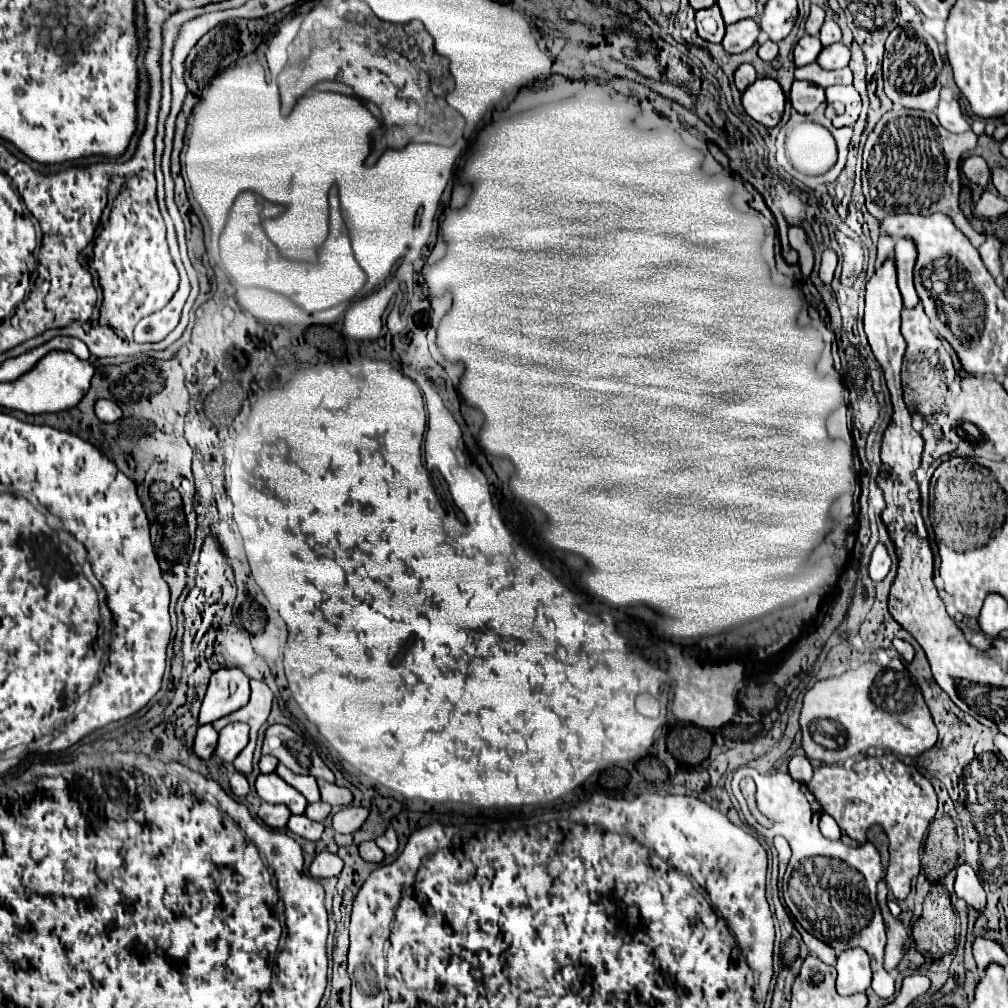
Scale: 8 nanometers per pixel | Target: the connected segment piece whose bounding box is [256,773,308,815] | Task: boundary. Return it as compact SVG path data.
M276 773L258 775L258 779L256 779L256 791L258 791L258 795L260 795L262 801L284 803L296 815L302 815L304 809L306 809L306 805L308 805L308 801L304 801L304 797L300 797L300 793L296 793L296 789L292 789Z

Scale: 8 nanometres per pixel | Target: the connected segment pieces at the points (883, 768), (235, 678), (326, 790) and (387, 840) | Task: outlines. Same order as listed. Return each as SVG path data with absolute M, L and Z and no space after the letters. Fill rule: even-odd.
M888 753L888 755L880 755L880 757L866 757L858 763L854 763L852 769L844 769L842 765L818 767L818 769L814 769L814 777L808 783L808 789L820 803L821 812L834 817L838 827L852 839L866 841L866 831L870 825L884 825L884 831L890 841L890 865L888 865L886 885L890 885L890 891L894 893L896 899L906 899L906 895L910 893L912 879L920 873L920 847L922 847L926 829L938 809L936 791L934 791L932 783L922 773L918 773L916 767L904 765L896 755Z
M218 669L210 677L210 685L200 709L200 725L214 723L216 719L244 707L250 699L248 677L242 669Z
M318 779L318 787L320 787L320 793L322 793L322 801L326 801L332 807L352 803L352 793L346 787L338 787L336 783L328 783L324 779Z
M388 827L388 829L386 829L386 833L384 833L382 837L378 837L378 839L376 839L376 843L378 843L378 847L380 847L384 853L392 855L392 853L398 849L398 837L396 837L394 827Z

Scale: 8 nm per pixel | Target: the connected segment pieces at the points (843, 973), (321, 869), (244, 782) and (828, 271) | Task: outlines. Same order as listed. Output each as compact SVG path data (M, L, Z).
M846 949L840 953L838 963L838 979L836 979L836 991L840 995L854 995L860 991L866 991L870 987L872 971L870 971L870 959L864 949Z
M328 851L318 853L310 865L310 875L316 879L336 877L336 875L340 875L340 871L342 871L342 859Z
M236 771L236 773L230 777L230 789L232 789L232 793L234 793L236 797L244 799L246 793L248 793L248 779L246 779L242 773Z
M826 249L822 253L822 265L820 265L820 279L822 283L830 283L832 277L834 277L834 271L836 271L836 263L838 263L838 257L832 249Z

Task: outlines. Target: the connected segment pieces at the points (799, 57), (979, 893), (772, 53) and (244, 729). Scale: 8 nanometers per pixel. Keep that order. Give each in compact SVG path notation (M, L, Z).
M804 35L796 49L794 49L794 63L796 67L804 67L804 65L810 65L816 61L818 53L822 51L822 43L818 37L812 37L812 35Z
M962 863L956 871L958 871L956 873L956 883L954 883L956 895L960 899L964 899L968 905L972 905L974 909L982 911L986 907L986 893L982 889L982 883L980 883L978 875L966 863Z
M766 39L766 41L760 45L758 55L760 55L760 59L764 59L764 61L774 61L776 55L778 55L778 43Z
M230 723L220 731L220 739L216 745L216 757L232 763L246 745L248 745L248 725Z

